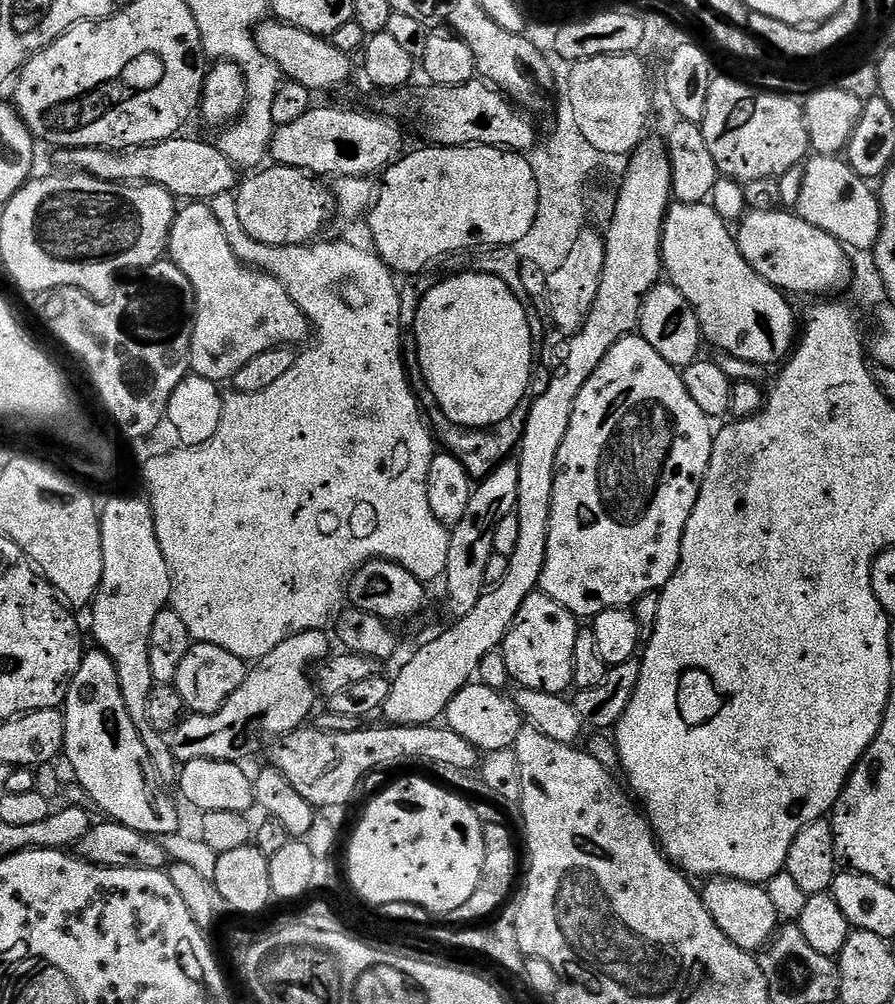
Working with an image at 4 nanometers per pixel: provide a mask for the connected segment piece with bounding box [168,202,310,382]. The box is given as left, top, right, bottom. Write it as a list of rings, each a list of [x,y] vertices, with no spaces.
[[[192,202],[177,211],[172,233],[168,235],[168,252],[172,263],[186,274],[186,278],[190,278],[190,286],[194,286],[196,295],[190,361],[195,375],[215,382],[228,382],[234,374],[238,374],[238,370],[242,370],[242,366],[246,366],[246,362],[250,362],[250,358],[258,358],[258,354],[266,354],[266,350],[271,348],[303,345],[309,339],[309,313],[300,308],[290,294],[286,294],[280,280],[275,280],[267,272],[248,267],[236,257],[234,250],[230,250],[230,242],[226,242],[226,234],[222,234],[222,226],[218,226],[218,218],[214,218],[207,203]]]

